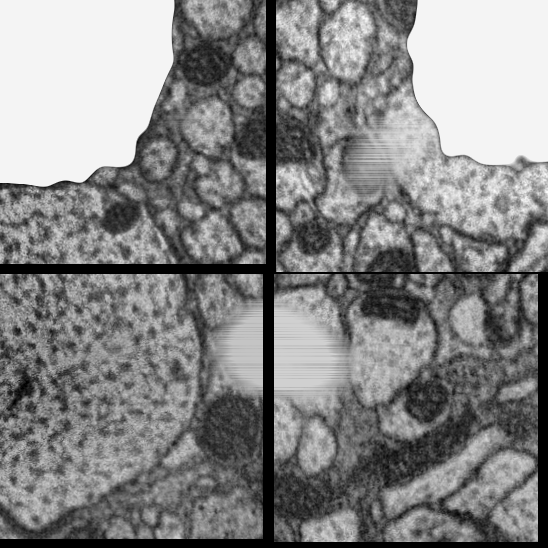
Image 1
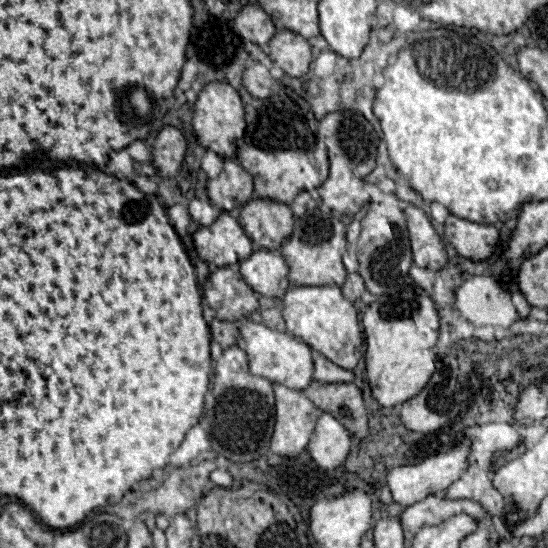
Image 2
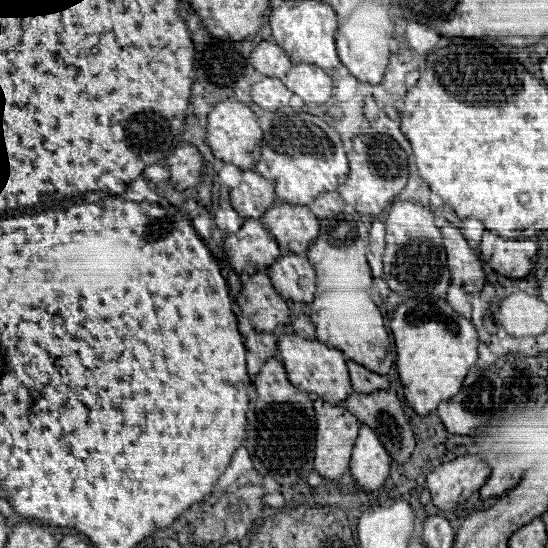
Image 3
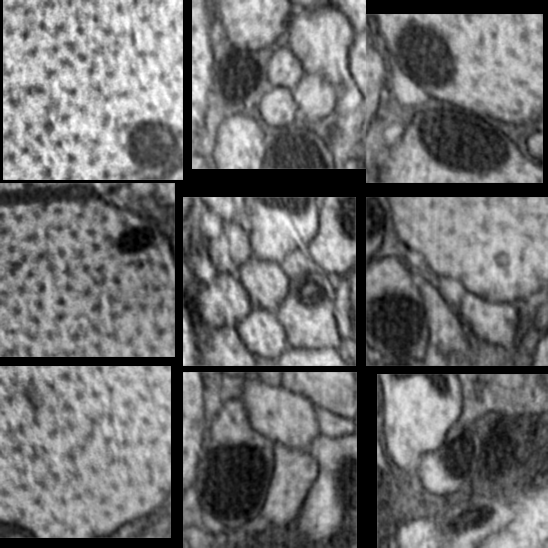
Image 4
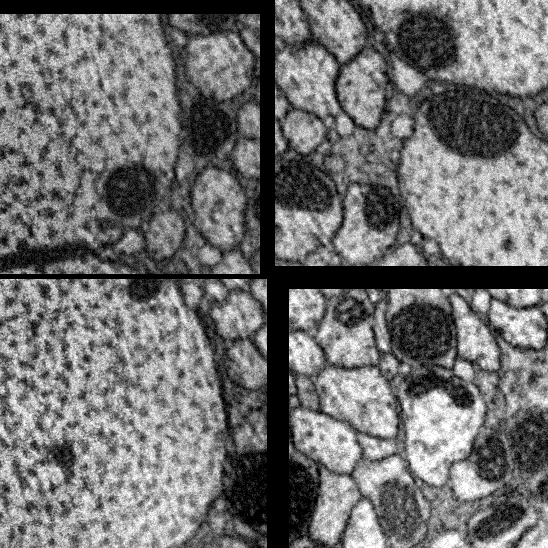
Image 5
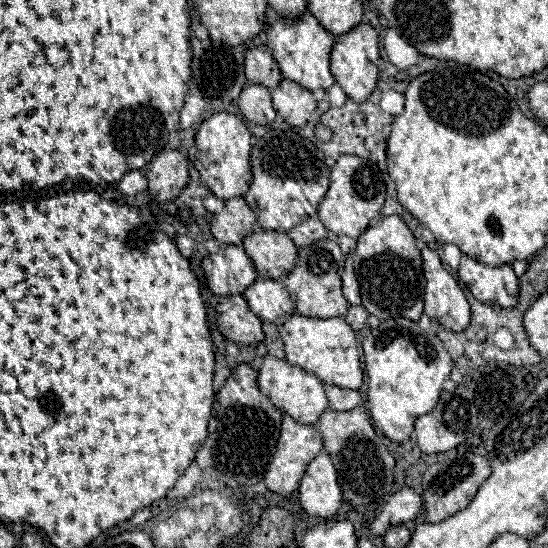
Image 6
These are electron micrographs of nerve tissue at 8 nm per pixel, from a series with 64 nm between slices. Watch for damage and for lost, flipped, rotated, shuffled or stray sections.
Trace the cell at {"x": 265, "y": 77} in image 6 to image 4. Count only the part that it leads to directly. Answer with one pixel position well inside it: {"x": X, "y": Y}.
{"x": 283, "y": 69}

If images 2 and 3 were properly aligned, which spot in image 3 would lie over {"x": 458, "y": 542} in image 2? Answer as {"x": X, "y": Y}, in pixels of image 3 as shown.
{"x": 504, "y": 534}

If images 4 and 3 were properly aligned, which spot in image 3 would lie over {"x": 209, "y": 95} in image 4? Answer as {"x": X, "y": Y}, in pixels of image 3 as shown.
{"x": 195, "y": 86}

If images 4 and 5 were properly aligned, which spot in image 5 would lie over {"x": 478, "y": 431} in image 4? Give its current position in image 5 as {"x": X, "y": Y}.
{"x": 506, "y": 433}

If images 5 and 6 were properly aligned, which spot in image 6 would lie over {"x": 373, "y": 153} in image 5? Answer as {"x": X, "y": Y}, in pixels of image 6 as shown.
{"x": 362, "y": 124}

